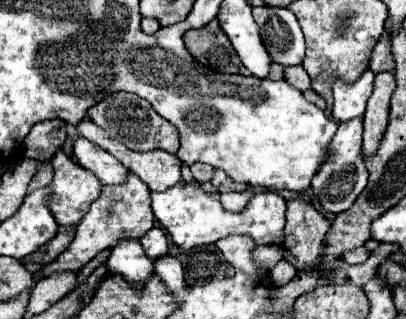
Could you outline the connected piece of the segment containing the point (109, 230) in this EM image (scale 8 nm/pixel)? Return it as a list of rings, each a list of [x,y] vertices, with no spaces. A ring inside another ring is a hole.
[[[128,172],[126,182],[116,184],[116,186],[108,186],[108,184],[102,186],[102,192],[100,192],[98,200],[92,202],[90,210],[88,210],[88,212],[84,214],[84,218],[80,220],[80,224],[78,224],[78,228],[76,228],[76,236],[74,236],[74,240],[70,242],[70,246],[68,246],[54,262],[46,264],[46,266],[36,274],[36,278],[38,278],[38,276],[44,276],[44,274],[52,274],[52,272],[64,272],[64,270],[74,270],[74,272],[78,272],[78,270],[80,270],[86,262],[90,262],[98,252],[116,246],[116,244],[118,244],[120,240],[124,240],[124,238],[140,238],[140,236],[144,236],[144,232],[148,232],[152,226],[154,226],[154,214],[152,214],[152,208],[150,208],[150,188],[148,188],[136,174]]]

